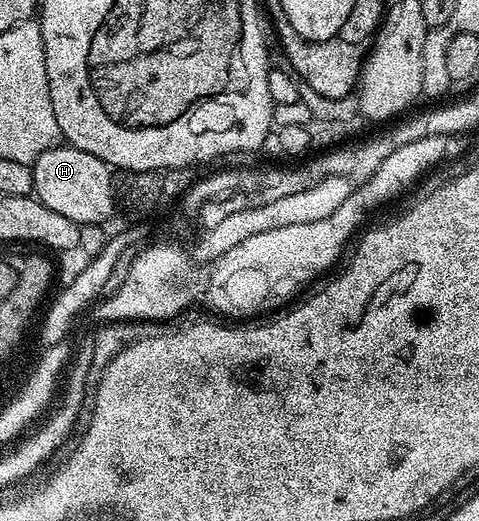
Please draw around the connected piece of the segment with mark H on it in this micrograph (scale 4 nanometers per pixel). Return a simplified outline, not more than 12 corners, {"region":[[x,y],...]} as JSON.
{"region":[[56,145],[35,159],[34,198],[80,225],[106,224],[112,168]]}

